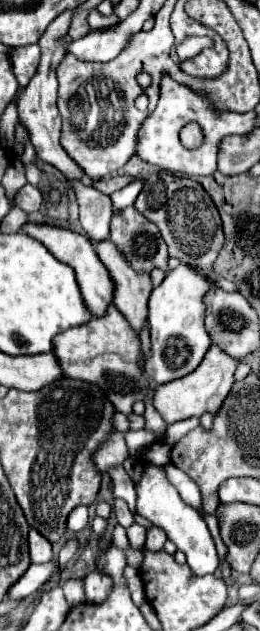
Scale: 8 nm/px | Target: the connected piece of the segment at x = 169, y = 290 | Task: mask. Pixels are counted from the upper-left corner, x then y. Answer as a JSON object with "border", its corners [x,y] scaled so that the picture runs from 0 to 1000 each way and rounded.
{"border":[[[692,417],[669,429],[638,433],[638,442],[585,461],[569,477],[569,512],[585,534],[585,556],[554,575],[562,594],[592,607],[646,607],[738,591],[808,550],[808,534],[785,521],[785,480],[777,471],[823,452],[800,448],[777,433],[746,429],[715,417]]]}

